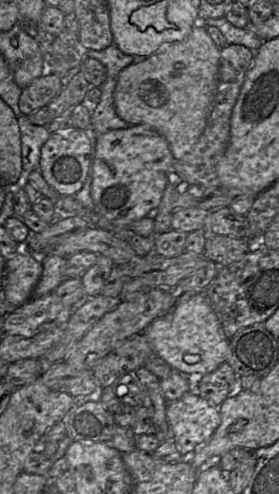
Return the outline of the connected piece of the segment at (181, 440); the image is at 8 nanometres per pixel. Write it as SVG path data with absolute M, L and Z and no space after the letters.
M193 390L178 400L167 402L166 417L174 443L182 458L189 457L199 446L208 441L221 424L219 408Z

